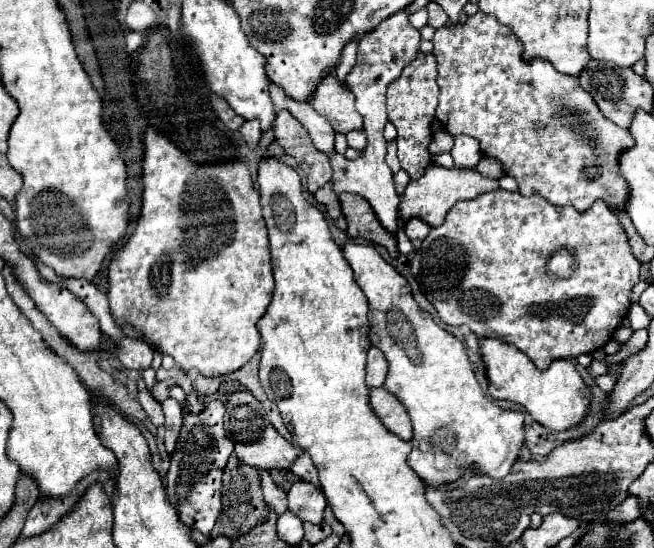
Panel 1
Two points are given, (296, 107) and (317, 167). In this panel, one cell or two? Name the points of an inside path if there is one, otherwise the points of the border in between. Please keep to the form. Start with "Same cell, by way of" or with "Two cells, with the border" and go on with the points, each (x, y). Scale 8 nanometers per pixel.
Two cells, with the border (287, 109), (305, 127), (308, 135), (312, 138), (312, 143), (315, 144), (315, 148), (330, 155)

